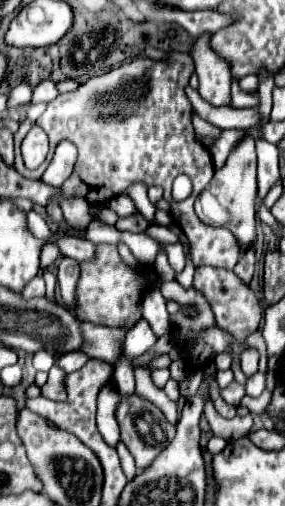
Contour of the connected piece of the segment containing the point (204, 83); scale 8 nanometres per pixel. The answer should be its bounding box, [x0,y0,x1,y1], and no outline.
[192,36,232,106]

